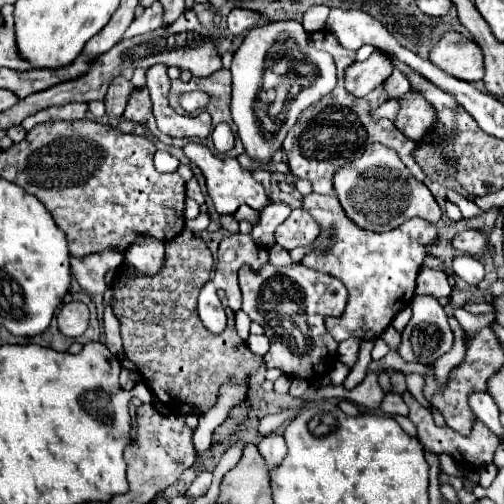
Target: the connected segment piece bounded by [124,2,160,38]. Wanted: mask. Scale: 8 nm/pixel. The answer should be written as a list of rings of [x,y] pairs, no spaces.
[[[158,2],[144,8],[144,12],[134,18],[134,22],[128,26],[124,38],[134,38],[134,36],[146,34],[146,32],[156,30],[156,28],[160,28],[160,4]]]

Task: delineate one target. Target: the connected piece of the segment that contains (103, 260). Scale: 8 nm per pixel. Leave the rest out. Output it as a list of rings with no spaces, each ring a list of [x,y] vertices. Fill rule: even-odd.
[[[104,250],[104,254],[88,254],[84,258],[70,258],[72,276],[78,280],[82,290],[90,294],[104,294],[104,274],[112,268],[118,268],[122,262],[122,254],[116,250]]]

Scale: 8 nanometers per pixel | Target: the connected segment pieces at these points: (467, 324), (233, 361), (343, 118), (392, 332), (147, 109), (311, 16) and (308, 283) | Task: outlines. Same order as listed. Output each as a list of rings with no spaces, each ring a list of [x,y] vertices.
[[[450,304],[444,306],[446,314],[448,314],[448,316],[454,316],[454,318],[460,322],[460,326],[464,328],[466,334],[472,334],[472,330],[476,330],[476,326],[488,326],[490,322],[494,322],[494,320],[496,320],[496,306],[492,304],[492,308],[494,308],[494,312],[474,316],[474,314],[470,314],[470,312],[466,312],[464,308],[452,308]]]
[[[182,230],[172,242],[166,242],[166,264],[164,270],[156,278],[128,278],[130,282],[118,292],[114,284],[114,298],[116,302],[112,304],[116,318],[120,320],[122,328],[122,342],[124,342],[124,354],[138,364],[142,380],[146,386],[152,390],[152,394],[160,402],[170,402],[172,412],[176,414],[204,414],[208,412],[217,402],[220,384],[226,380],[248,380],[250,372],[258,370],[262,366],[262,358],[250,352],[244,340],[240,340],[236,326],[234,326],[234,312],[228,306],[226,294],[220,294],[220,300],[224,304],[228,324],[226,330],[220,334],[212,334],[206,330],[202,324],[198,310],[196,310],[196,300],[200,288],[210,280],[210,270],[212,270],[212,254],[206,246],[206,242],[196,236],[190,230]]]
[[[320,32],[316,34],[316,48],[320,50],[328,50],[334,56],[336,68],[340,72],[338,76],[338,84],[336,88],[322,98],[320,102],[312,104],[308,110],[304,110],[298,118],[298,122],[292,126],[292,130],[288,132],[286,140],[284,140],[284,150],[288,154],[288,166],[290,172],[298,178],[306,178],[306,180],[316,180],[316,178],[332,178],[332,174],[344,166],[350,160],[360,158],[360,154],[374,142],[380,142],[388,148],[394,148],[402,162],[408,166],[408,170],[414,174],[416,180],[424,180],[426,174],[420,170],[420,166],[416,164],[416,160],[412,158],[412,150],[416,148],[414,140],[408,140],[404,134],[400,134],[396,130],[396,126],[392,126],[390,120],[378,120],[372,122],[370,120],[370,110],[378,108],[384,102],[384,90],[382,86],[378,86],[376,90],[372,90],[368,96],[364,98],[352,98],[352,94],[348,94],[342,86],[344,86],[344,70],[354,62],[356,52],[352,50],[344,50],[336,38],[332,38],[332,34],[328,32]]]
[[[388,326],[388,330],[384,330],[384,334],[380,338],[388,344],[390,350],[398,350],[398,346],[400,346],[400,332],[394,326]]]
[[[136,88],[134,92],[130,94],[128,106],[126,106],[126,110],[124,110],[124,118],[146,126],[158,140],[162,140],[162,142],[168,144],[168,146],[184,146],[184,142],[186,142],[184,138],[170,138],[170,136],[162,134],[162,132],[156,128],[156,120],[152,118],[150,99],[148,88]]]
[[[312,6],[306,14],[304,14],[304,28],[306,32],[316,32],[316,30],[324,30],[324,22],[328,18],[330,8],[328,6]]]
[[[302,264],[298,266],[264,266],[260,274],[252,274],[250,266],[240,268],[240,290],[244,312],[250,320],[264,328],[270,338],[270,350],[264,354],[266,368],[280,368],[290,378],[314,382],[326,374],[338,354],[338,342],[326,332],[324,318],[340,316],[348,302],[348,288],[340,278],[324,274]]]

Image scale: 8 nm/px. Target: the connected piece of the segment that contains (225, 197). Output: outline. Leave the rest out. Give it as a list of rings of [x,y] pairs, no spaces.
[[[190,142],[184,146],[186,156],[196,162],[206,178],[206,186],[208,186],[208,194],[216,206],[218,214],[234,214],[242,204],[248,204],[250,208],[262,212],[268,206],[268,194],[262,188],[262,184],[258,184],[252,174],[248,170],[244,170],[236,158],[218,158],[214,156],[206,146],[200,146],[196,142]]]

